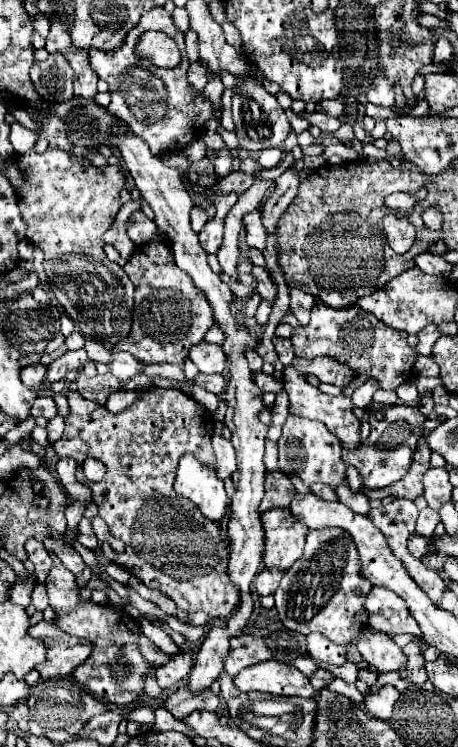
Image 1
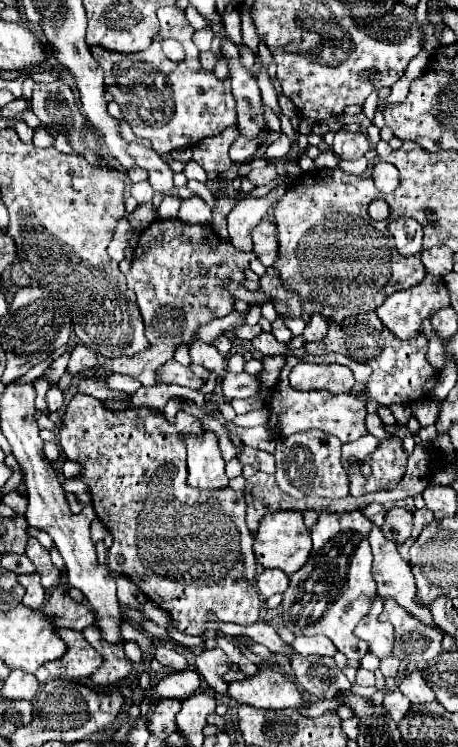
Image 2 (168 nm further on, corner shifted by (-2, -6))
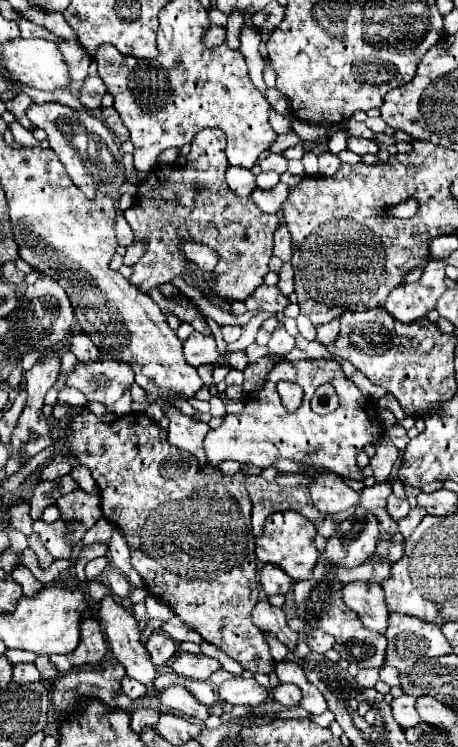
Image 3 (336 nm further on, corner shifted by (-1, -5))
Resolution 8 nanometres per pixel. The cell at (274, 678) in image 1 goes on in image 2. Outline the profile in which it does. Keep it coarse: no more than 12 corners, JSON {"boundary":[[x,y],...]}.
{"boundary":[[277,669],[233,681],[229,695],[259,709],[303,705],[297,685]]}

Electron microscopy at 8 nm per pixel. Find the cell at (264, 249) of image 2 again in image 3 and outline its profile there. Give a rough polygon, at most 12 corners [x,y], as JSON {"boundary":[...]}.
{"boundary":[[284,224],[274,232],[274,256],[292,258],[290,234]]}

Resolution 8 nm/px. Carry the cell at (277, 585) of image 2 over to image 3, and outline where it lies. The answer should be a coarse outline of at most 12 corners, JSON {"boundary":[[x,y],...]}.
{"boundary":[[266,564],[260,584],[266,596],[286,594],[294,580],[282,568]]}

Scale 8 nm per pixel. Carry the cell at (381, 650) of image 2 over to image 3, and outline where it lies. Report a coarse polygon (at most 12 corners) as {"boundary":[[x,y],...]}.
{"boundary":[[344,586],[344,602],[364,628],[384,634],[388,606],[382,586]]}

